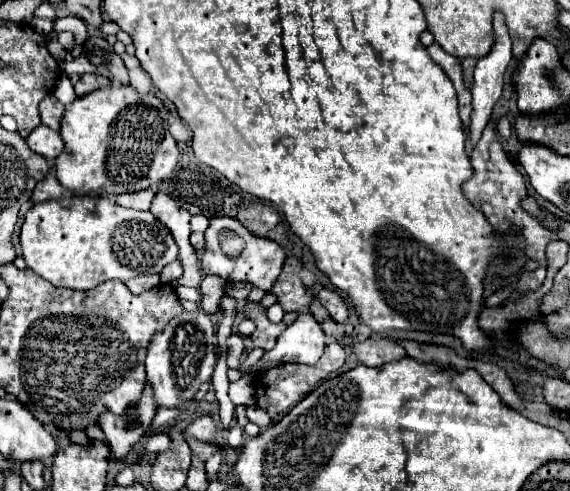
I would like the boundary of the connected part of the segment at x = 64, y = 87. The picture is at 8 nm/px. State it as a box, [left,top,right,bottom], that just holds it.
[53,74,77,104]

